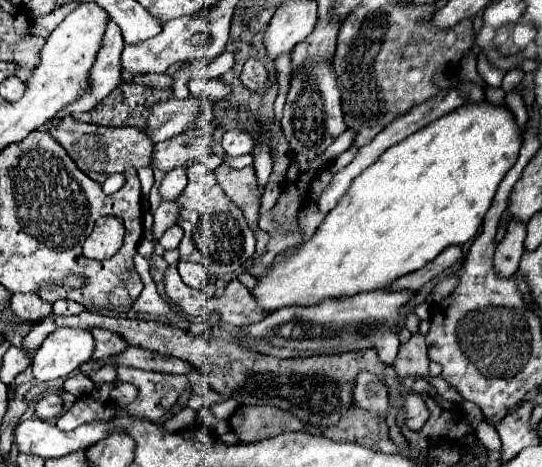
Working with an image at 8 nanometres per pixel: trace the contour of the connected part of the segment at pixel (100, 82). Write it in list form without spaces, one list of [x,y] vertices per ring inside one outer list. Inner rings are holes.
[[[109,21],[107,33],[103,37],[103,47],[91,69],[91,93],[59,111],[55,117],[73,115],[77,111],[89,111],[119,85],[119,55],[123,53],[123,47],[125,43],[119,27]]]

